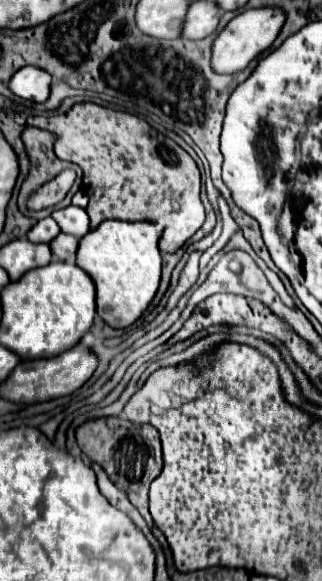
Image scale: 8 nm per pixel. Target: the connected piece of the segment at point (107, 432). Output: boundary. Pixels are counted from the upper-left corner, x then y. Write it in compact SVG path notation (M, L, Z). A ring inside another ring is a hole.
M102 418L86 422L76 434L80 450L104 468L108 478L128 496L138 512L148 510L148 486L152 476L162 472L162 448L158 432L148 424L132 424L122 418Z

